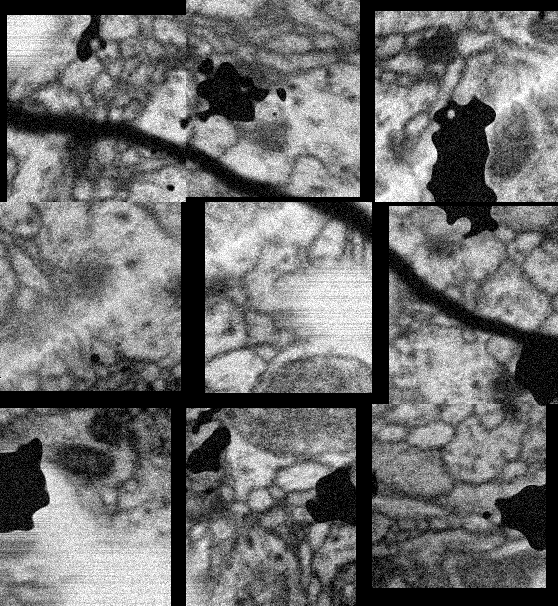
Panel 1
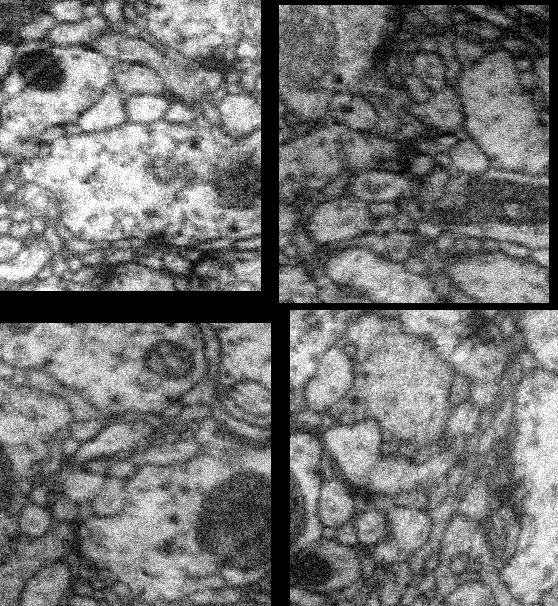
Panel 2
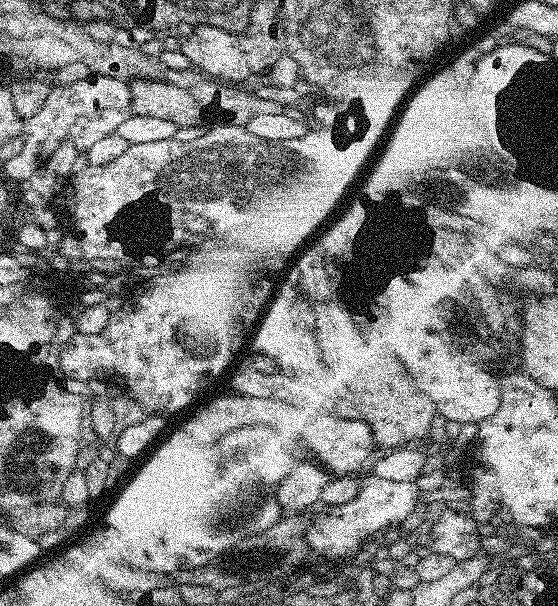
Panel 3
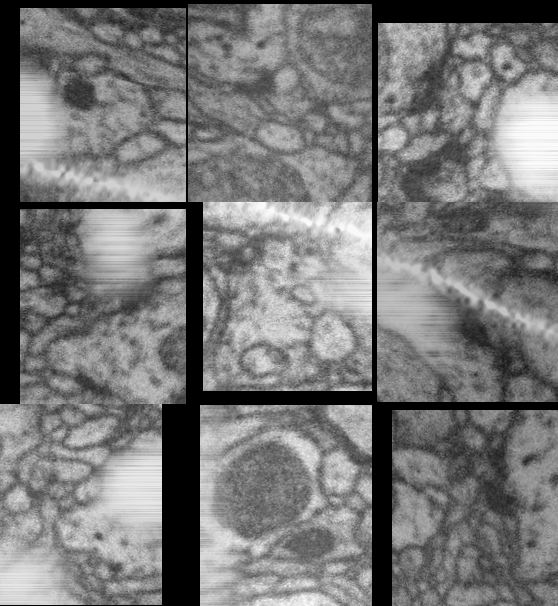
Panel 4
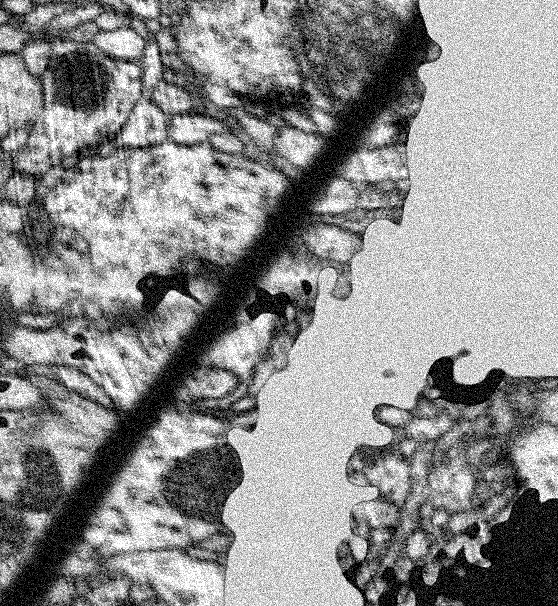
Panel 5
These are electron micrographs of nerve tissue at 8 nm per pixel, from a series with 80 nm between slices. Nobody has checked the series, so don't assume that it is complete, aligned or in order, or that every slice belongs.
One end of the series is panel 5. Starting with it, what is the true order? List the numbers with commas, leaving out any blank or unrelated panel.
5, 2, 4, 3, 1

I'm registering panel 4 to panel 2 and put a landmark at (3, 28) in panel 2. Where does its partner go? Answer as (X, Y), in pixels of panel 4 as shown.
(40, 49)

